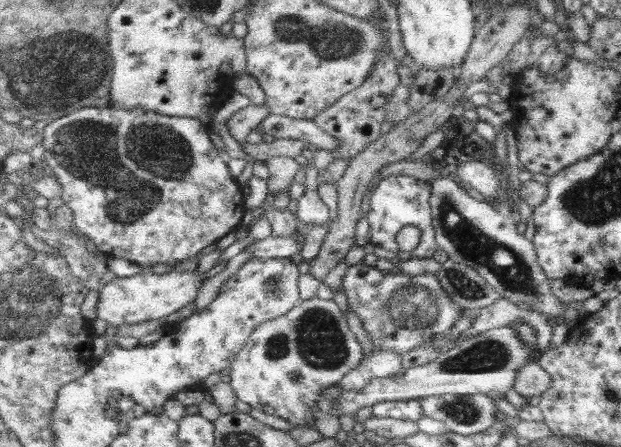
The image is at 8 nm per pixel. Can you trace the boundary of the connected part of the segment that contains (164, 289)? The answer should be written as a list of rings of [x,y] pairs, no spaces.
[[[170,271],[168,273],[136,274],[130,277],[115,277],[99,291],[97,318],[116,327],[122,324],[139,324],[183,310],[197,300],[205,274],[197,271]]]

